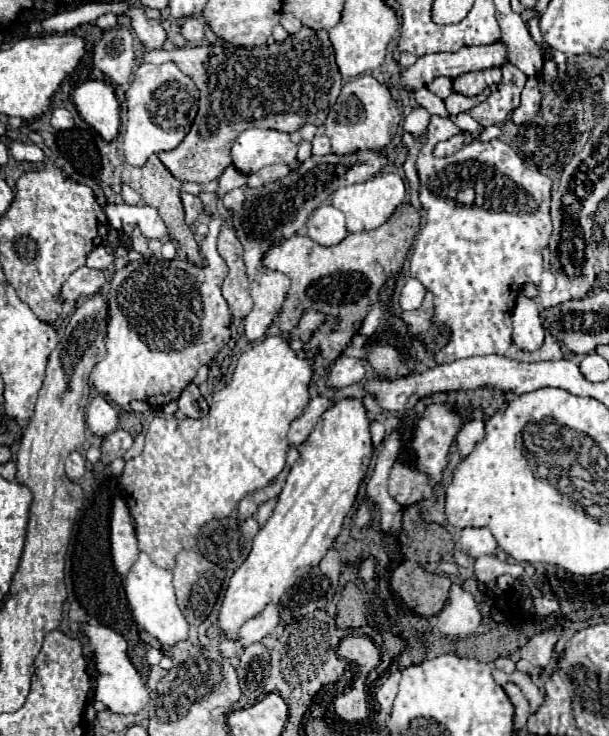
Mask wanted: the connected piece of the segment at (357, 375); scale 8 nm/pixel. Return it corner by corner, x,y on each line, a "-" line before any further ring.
341,356
331,368
331,376
327,384
331,388
343,388
361,380
363,380
363,360

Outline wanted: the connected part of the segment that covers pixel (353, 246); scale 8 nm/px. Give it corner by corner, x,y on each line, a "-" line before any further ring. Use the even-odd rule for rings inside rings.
405,202
379,228
371,232
347,234
347,238
335,246
321,246
309,236
293,234
287,240
279,240
265,252
263,264
269,270
283,272
291,278
291,290
287,302
283,304
283,312
279,314
279,326
291,348
295,352
299,350
301,358
313,358
317,352
321,352
321,356
333,364
343,354
351,338
359,332
369,308
379,300
379,288
391,274
401,270
411,242
419,230
419,222
419,212
-
307,310
323,312
325,320
305,342
293,338
291,332
297,328
-
337,320
339,326
333,328

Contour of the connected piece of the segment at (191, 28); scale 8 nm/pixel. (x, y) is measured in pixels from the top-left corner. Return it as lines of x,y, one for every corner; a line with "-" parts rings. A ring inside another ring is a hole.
189,16
189,18
183,18
181,20
181,34
187,42
201,42
203,40
203,22

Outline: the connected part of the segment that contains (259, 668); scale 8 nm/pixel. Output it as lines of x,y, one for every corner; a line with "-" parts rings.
251,644
241,654
241,662
237,668
241,692
247,684
265,684
269,678
269,650
263,644

